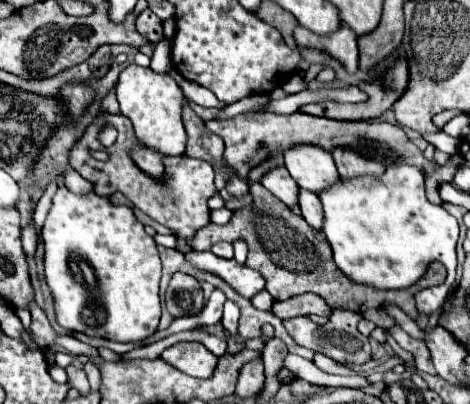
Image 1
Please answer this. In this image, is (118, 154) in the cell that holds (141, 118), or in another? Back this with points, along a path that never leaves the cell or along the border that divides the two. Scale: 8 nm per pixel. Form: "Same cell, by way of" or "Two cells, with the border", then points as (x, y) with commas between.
Two cells, with the border (120, 113), (130, 119), (137, 138), (138, 146), (129, 151), (130, 158), (151, 179), (161, 183), (166, 181), (165, 157), (176, 157), (185, 153)

